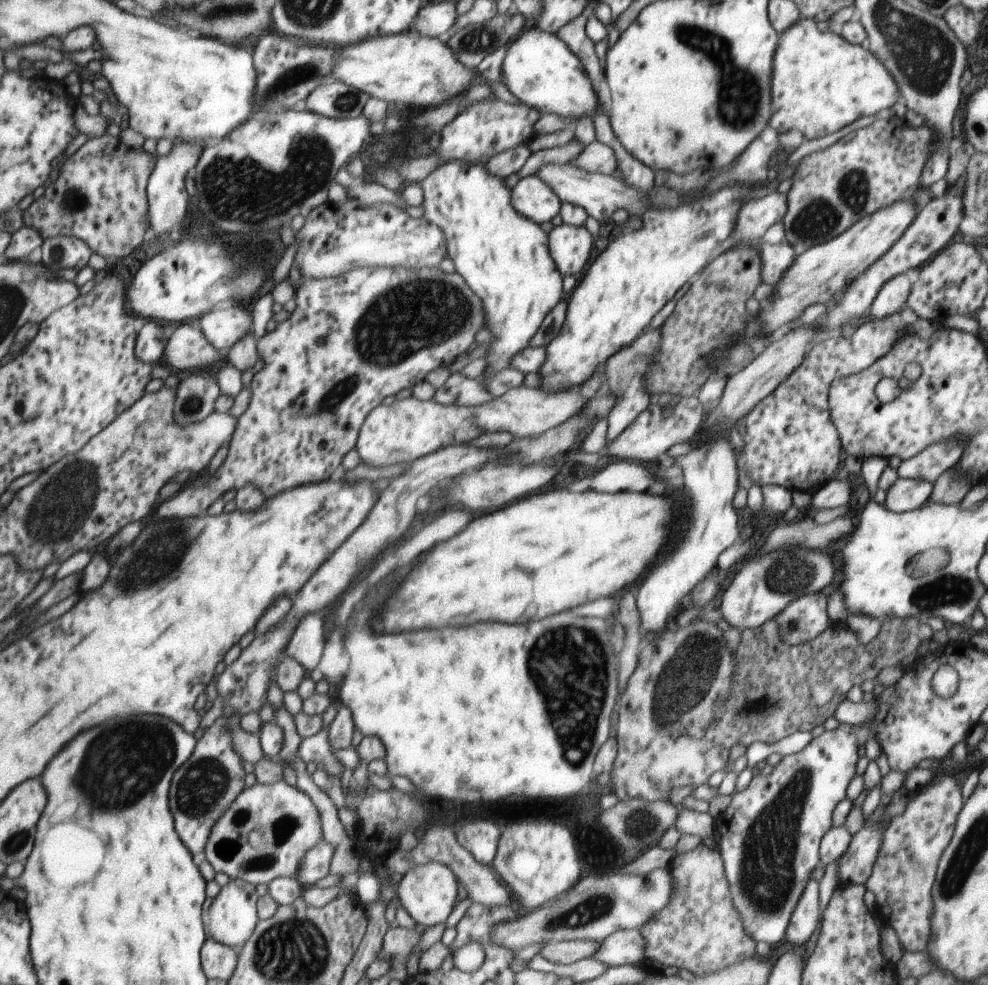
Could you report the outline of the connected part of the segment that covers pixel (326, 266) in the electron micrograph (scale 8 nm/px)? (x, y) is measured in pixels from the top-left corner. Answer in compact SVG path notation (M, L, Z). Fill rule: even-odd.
M356 198L316 208L296 241L300 248L295 263L306 279L344 276L358 268L436 268L447 257L447 234L439 225L424 217L412 218L393 203L362 206Z

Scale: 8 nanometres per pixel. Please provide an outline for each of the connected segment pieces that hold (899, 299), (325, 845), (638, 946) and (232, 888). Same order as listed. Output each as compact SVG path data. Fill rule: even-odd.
M906 274L891 278L880 288L880 292L871 304L869 314L872 314L876 320L888 316L898 317L902 306L906 305L906 300L910 296L910 289L910 278Z
M322 840L316 848L312 848L300 868L300 882L305 887L311 887L319 880L330 875L330 866L336 854L335 847L328 840Z
M620 930L602 941L593 958L608 967L642 965L646 957L646 942L639 930Z
M231 879L226 886L222 887L211 904L209 910L211 919L208 924L210 936L218 942L230 946L248 944L252 936L255 936L256 929L261 921L260 899L261 896L258 895L258 888L255 884L244 879Z

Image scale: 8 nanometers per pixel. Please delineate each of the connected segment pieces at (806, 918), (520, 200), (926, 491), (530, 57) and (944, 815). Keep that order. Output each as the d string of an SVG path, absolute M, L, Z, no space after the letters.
M808 880L786 928L785 937L796 948L804 946L820 926L818 885L818 880Z
M538 175L522 178L512 188L512 205L530 221L551 222L561 209L560 198Z
M899 478L881 496L883 505L892 512L903 513L916 510L934 495L934 486L928 480Z
M533 26L507 48L502 63L504 84L521 102L536 108L541 115L554 114L574 118L577 122L586 116L594 118L600 106L594 94L594 86L582 68L583 62L570 49L556 33L544 32Z
M964 740L964 741L963 741L963 742L960 742L960 743L958 743L958 744L956 744L956 746L955 746L955 748L952 748L952 756L951 756L951 757L950 757L950 758L949 758L949 760L948 760L948 761L944 761L944 762L943 762L943 763L942 763L942 766L941 766L941 767L940 767L940 768L939 768L939 769L938 769L938 770L937 770L937 771L938 771L938 774L936 774L936 773L935 773L935 772L936 772L936 771L934 771L934 770L931 770L931 771L932 771L932 774L933 774L933 777L932 777L932 780L930 780L930 782L929 782L929 783L928 783L928 784L926 784L926 786L924 786L924 788L922 788L922 790L919 790L919 791L917 791L917 793L918 793L918 794L916 794L916 796L914 796L914 798L912 798L912 800L910 800L910 802L908 802L908 806L906 806L906 810L904 810L904 812L902 812L902 814L898 814L898 816L894 816L894 817L892 817L892 820L890 820L890 824L888 824L888 828L886 828L886 832L884 832L884 844L882 844L882 848L880 848L880 854L879 854L879 859L878 859L878 860L876 860L876 864L875 864L875 868L874 868L874 870L873 870L873 871L872 871L872 874L871 874L871 878L870 878L870 879L868 879L868 882L867 882L867 883L866 883L866 884L865 884L865 887L866 887L866 888L868 888L868 890L869 890L869 892L870 892L870 894L871 894L871 896L872 896L872 901L873 901L873 903L874 903L874 905L875 905L875 909L876 909L876 910L877 910L877 911L878 911L878 915L879 915L879 916L880 916L880 918L881 918L881 919L882 919L882 920L883 920L883 922L884 922L884 923L885 923L885 924L886 924L886 925L890 925L890 926L892 926L892 928L894 928L894 932L896 932L896 934L897 934L897 935L898 935L898 938L899 938L899 942L900 942L900 944L901 944L901 948L902 948L902 949L903 949L903 950L904 950L904 951L906 951L906 950L908 950L908 952L922 952L922 951L925 951L925 950L926 950L926 948L927 948L927 946L928 946L928 938L930 938L930 914L932 914L932 896L930 896L930 890L932 890L932 884L934 884L934 874L936 874L936 864L938 864L938 862L940 862L940 854L942 854L942 852L944 852L944 848L946 848L946 846L948 846L948 843L950 843L950 842L951 842L951 840L950 840L950 838L952 838L952 832L954 832L954 822L956 822L956 816L958 816L958 813L959 813L959 812L960 812L960 808L962 808L962 792L960 792L960 784L958 784L958 778L956 778L956 776L954 776L954 774L944 774L944 772L940 772L940 771L939 771L939 770L940 770L940 769L941 769L941 768L942 768L942 767L955 767L955 766L964 766L964 762L966 762L966 740Z

